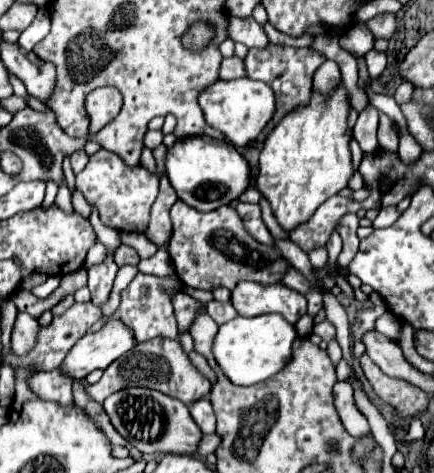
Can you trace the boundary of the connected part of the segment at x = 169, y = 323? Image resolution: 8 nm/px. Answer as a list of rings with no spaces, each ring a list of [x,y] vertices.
[[[139,272],[122,292],[119,308],[108,321],[119,320],[130,327],[135,334],[135,344],[153,340],[157,336],[171,338],[171,340],[177,338],[179,328],[177,328],[177,320],[175,320],[171,296],[169,296],[169,294],[175,294],[175,284],[177,284],[175,276],[159,278],[159,276],[149,276],[149,274]]]

